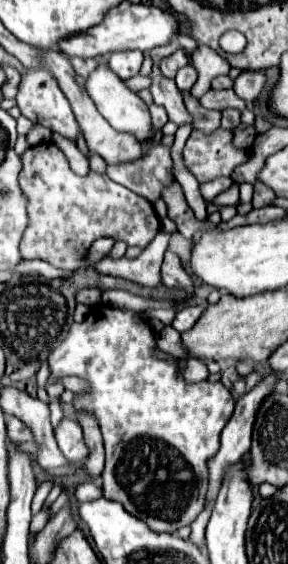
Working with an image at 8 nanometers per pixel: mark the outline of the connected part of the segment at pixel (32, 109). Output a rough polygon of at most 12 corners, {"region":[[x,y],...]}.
{"region":[[29,69],[17,107],[65,139],[81,127],[47,69]]}

